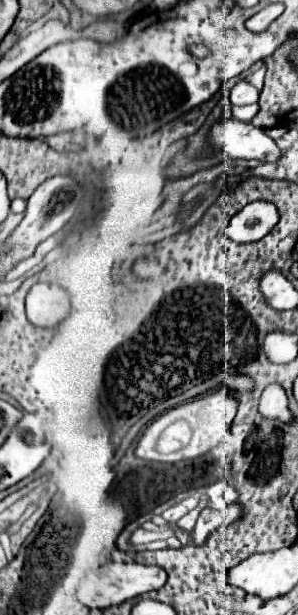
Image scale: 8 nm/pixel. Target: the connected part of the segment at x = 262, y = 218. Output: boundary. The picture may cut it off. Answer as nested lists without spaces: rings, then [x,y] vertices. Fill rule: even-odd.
[[[253,201],[235,213],[225,225],[225,235],[235,243],[253,243],[263,239],[279,221],[279,213],[267,201]]]

